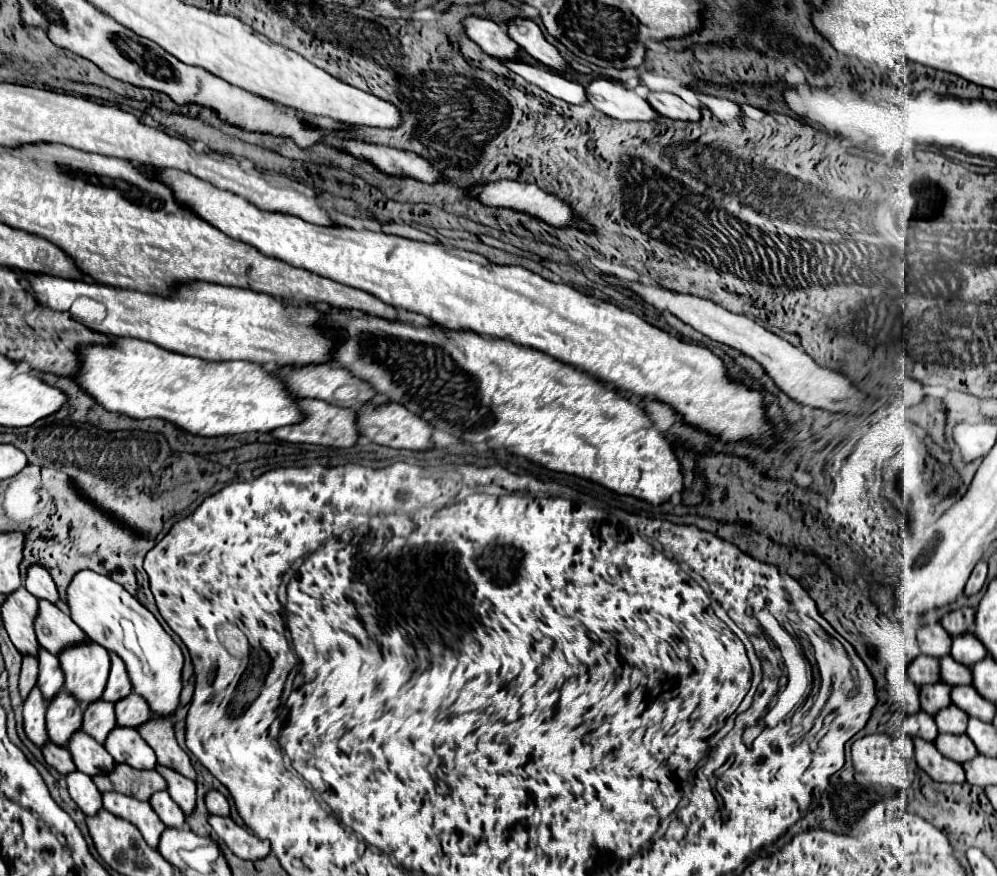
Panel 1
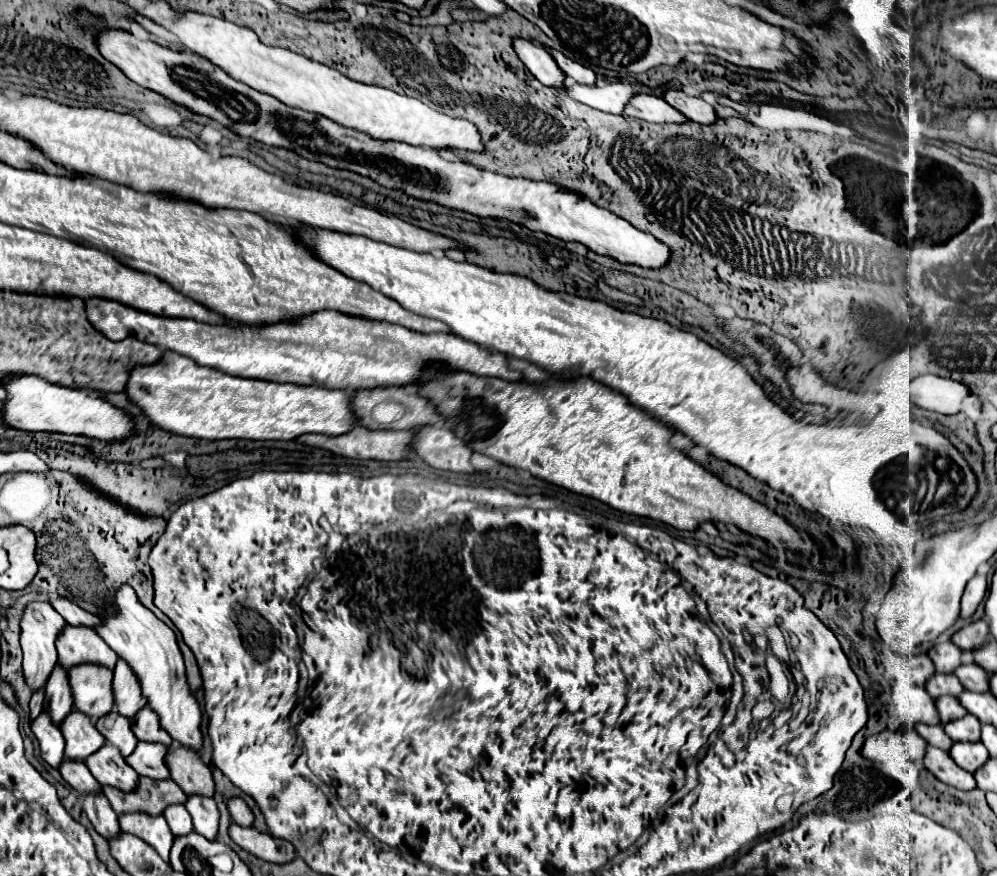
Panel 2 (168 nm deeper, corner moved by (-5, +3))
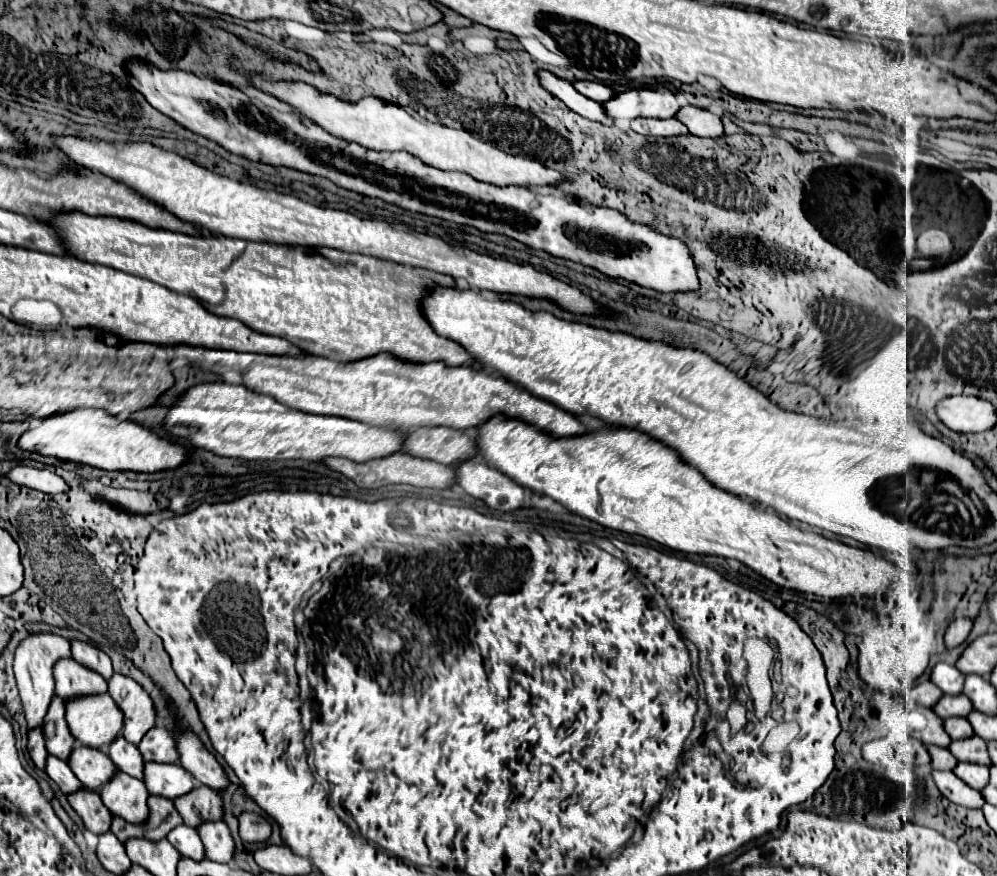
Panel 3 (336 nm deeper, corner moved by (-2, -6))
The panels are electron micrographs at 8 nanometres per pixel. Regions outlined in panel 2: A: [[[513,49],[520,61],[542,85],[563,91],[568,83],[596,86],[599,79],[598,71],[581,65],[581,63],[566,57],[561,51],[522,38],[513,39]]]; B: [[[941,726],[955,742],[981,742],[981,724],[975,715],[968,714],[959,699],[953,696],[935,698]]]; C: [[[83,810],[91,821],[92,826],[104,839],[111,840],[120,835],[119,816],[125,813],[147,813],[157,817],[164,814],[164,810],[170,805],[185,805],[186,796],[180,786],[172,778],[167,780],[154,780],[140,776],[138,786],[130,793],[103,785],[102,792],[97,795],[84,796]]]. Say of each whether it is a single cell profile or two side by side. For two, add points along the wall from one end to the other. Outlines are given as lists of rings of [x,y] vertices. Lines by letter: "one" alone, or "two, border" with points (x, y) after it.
A: two, border (547, 48), (557, 66), (570, 82)
B: two, border (969, 714), (950, 720), (942, 725)
C: two, border (101, 793), (109, 804), (118, 816)

